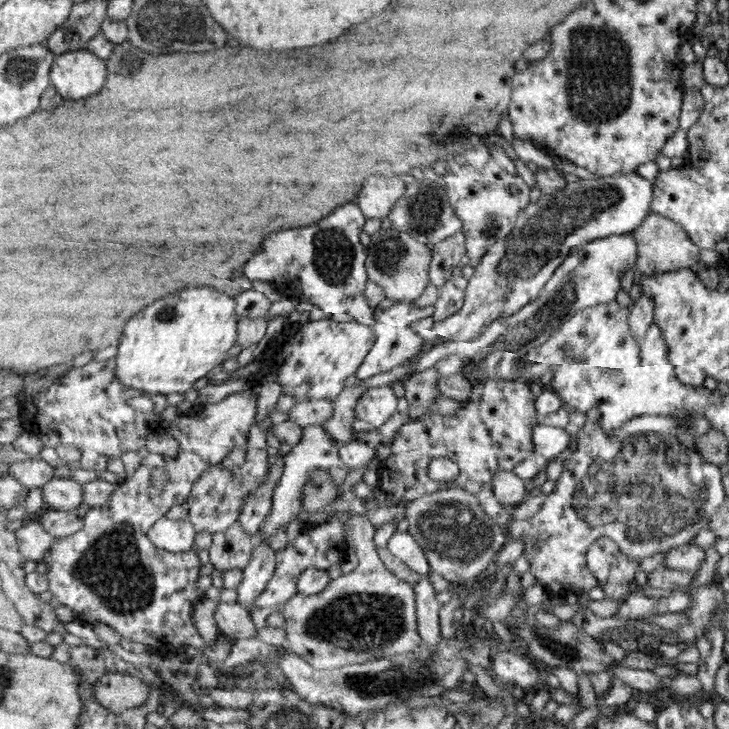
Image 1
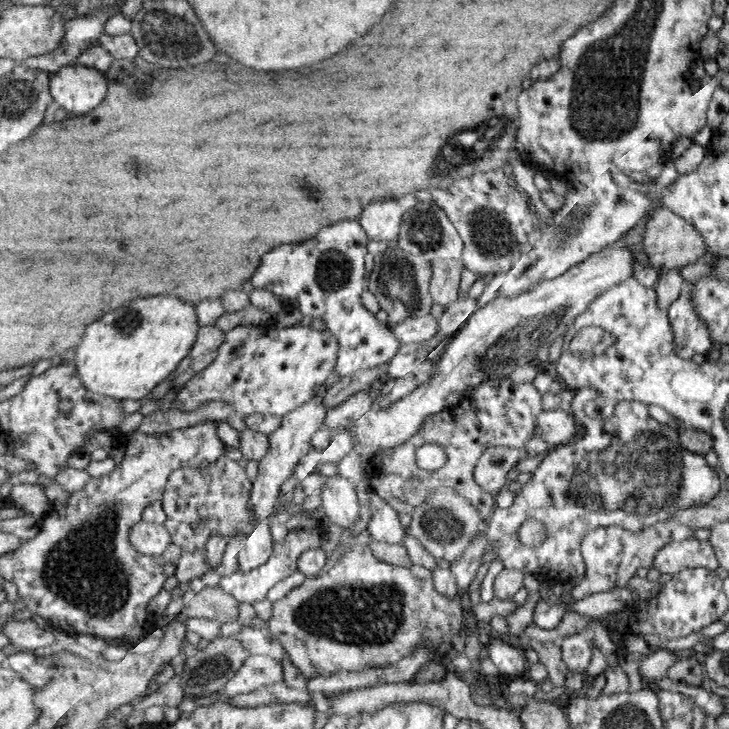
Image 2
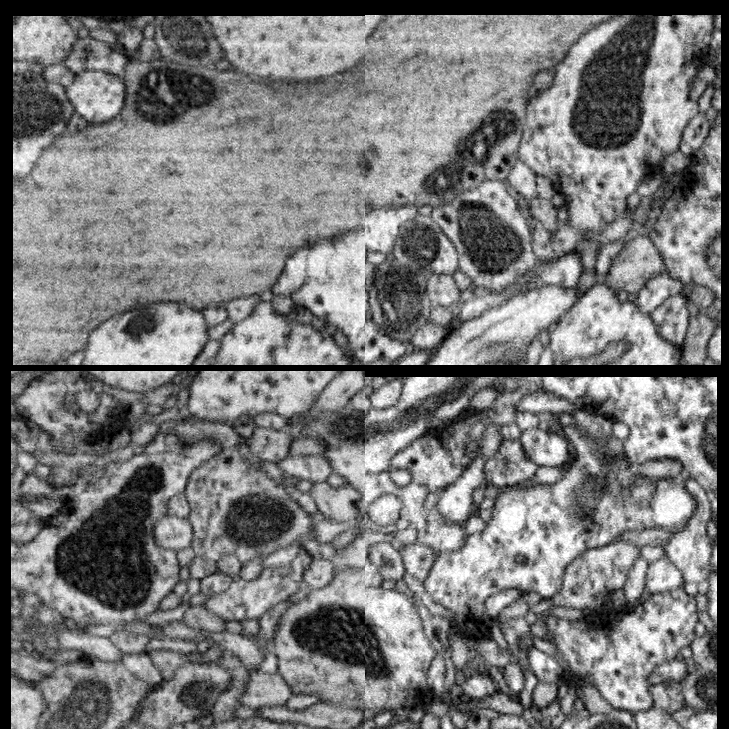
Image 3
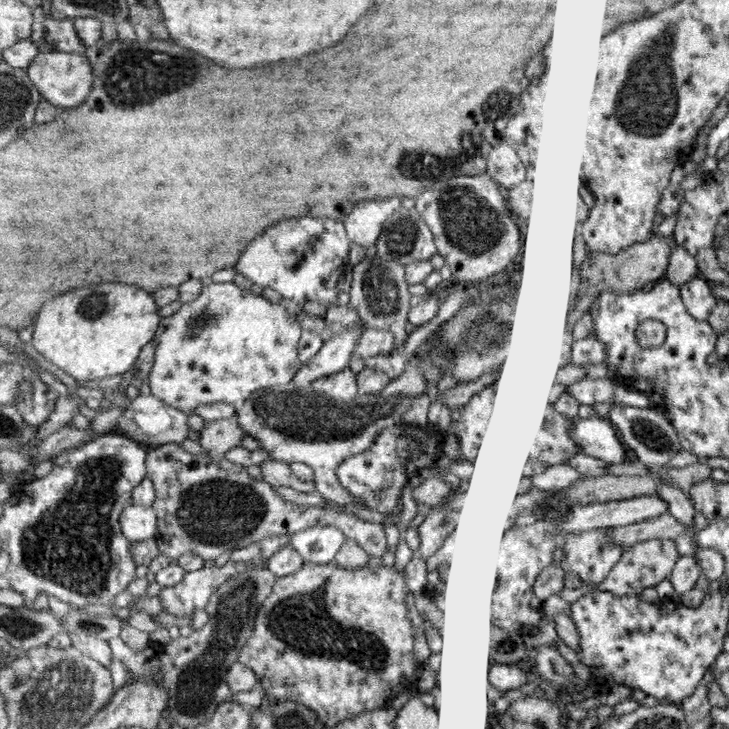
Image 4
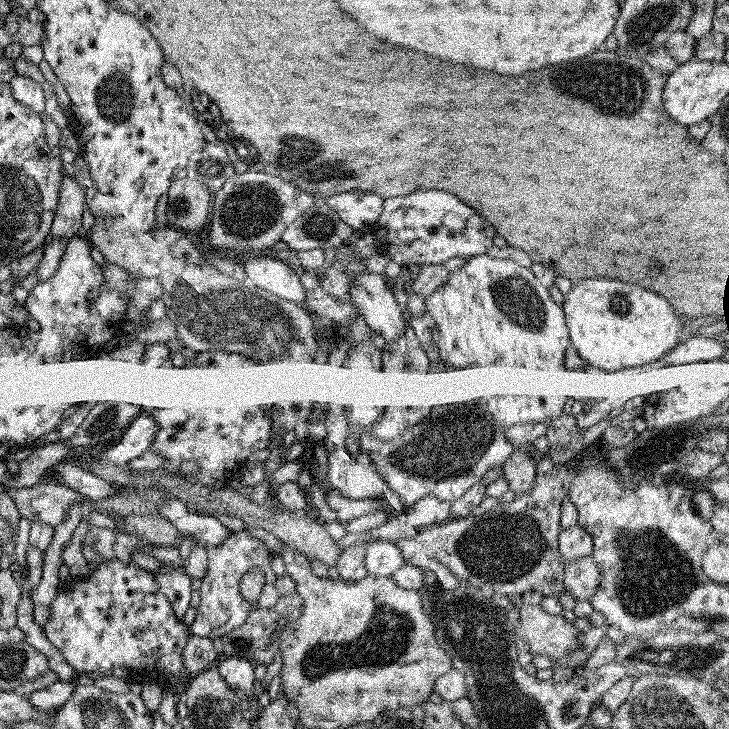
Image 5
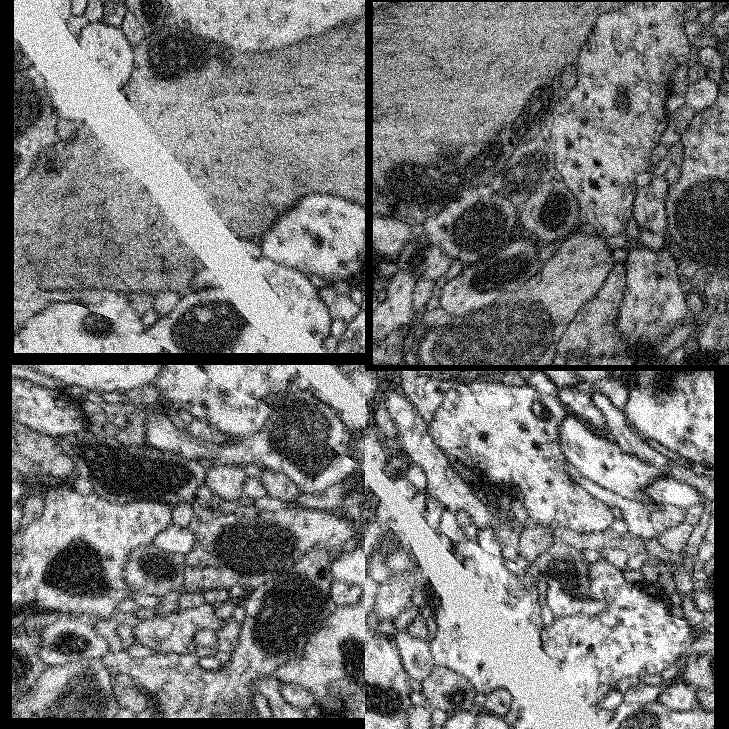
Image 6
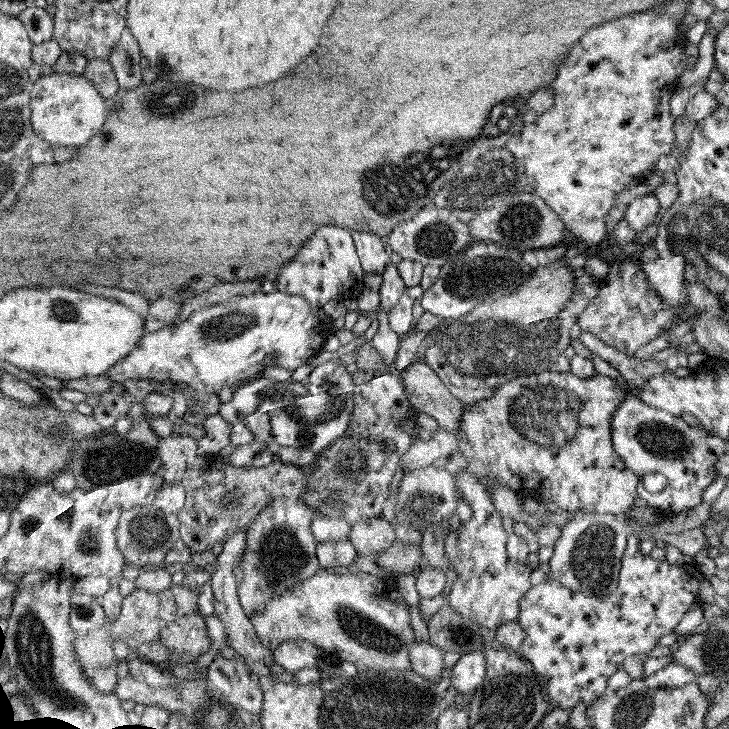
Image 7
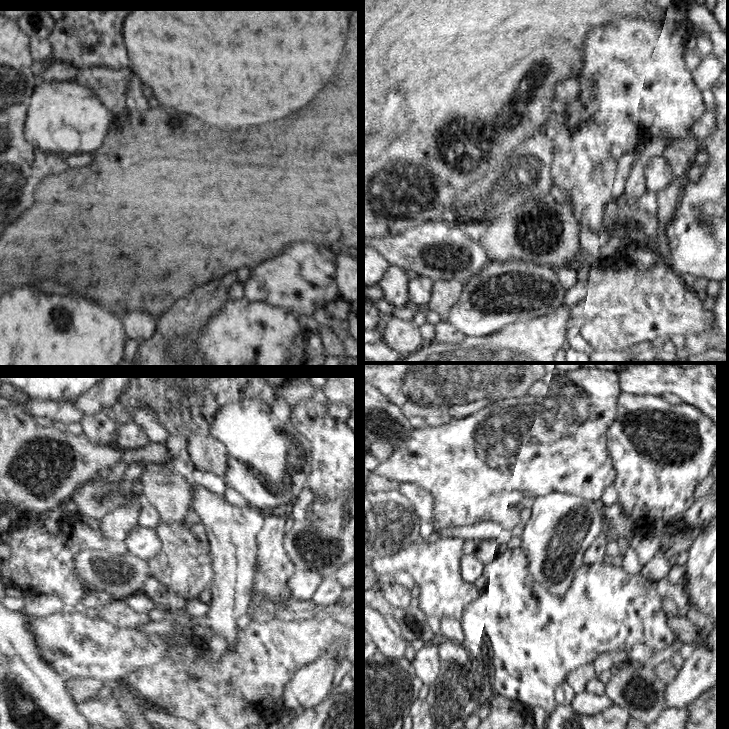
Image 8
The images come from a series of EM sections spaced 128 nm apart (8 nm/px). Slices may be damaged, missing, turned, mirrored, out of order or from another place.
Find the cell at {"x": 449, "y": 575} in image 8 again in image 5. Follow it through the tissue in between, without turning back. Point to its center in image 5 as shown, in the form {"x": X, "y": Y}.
{"x": 219, "y": 607}

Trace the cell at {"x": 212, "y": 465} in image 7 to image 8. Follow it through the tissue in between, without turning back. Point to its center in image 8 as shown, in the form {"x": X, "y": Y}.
{"x": 186, "y": 566}

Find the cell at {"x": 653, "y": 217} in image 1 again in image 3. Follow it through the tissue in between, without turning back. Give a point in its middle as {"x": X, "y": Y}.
{"x": 641, "y": 259}

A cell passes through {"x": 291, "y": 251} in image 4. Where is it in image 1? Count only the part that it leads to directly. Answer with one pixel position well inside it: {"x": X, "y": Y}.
{"x": 327, "y": 264}

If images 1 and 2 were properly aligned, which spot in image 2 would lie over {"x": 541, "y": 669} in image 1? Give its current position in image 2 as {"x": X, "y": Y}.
{"x": 534, "y": 656}

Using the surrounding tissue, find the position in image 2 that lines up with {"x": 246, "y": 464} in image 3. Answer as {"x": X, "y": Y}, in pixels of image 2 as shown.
{"x": 225, "y": 468}

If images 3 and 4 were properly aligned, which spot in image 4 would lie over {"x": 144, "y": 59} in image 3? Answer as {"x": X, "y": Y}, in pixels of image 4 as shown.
{"x": 110, "y": 41}

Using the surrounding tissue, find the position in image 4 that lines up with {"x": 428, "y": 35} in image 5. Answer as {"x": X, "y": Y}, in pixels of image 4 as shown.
{"x": 313, "y": 32}

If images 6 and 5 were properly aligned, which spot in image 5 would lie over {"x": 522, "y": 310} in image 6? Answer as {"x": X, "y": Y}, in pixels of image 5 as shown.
{"x": 218, "y": 297}

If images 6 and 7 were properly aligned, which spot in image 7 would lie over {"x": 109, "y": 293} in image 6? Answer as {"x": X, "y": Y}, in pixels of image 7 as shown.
{"x": 113, "y": 294}

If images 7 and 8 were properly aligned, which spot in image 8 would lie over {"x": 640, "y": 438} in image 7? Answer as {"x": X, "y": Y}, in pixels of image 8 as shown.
{"x": 633, "y": 428}

